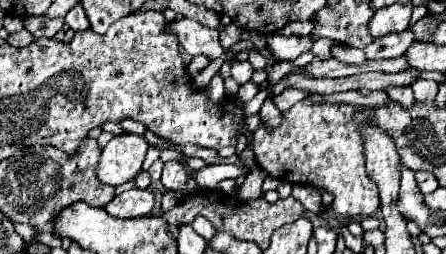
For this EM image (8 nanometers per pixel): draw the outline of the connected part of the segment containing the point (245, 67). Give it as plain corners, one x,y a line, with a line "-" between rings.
230,58
232,60
232,78
236,80
242,80
242,78
250,78
250,74
254,72
252,64
250,62
238,62
236,58

